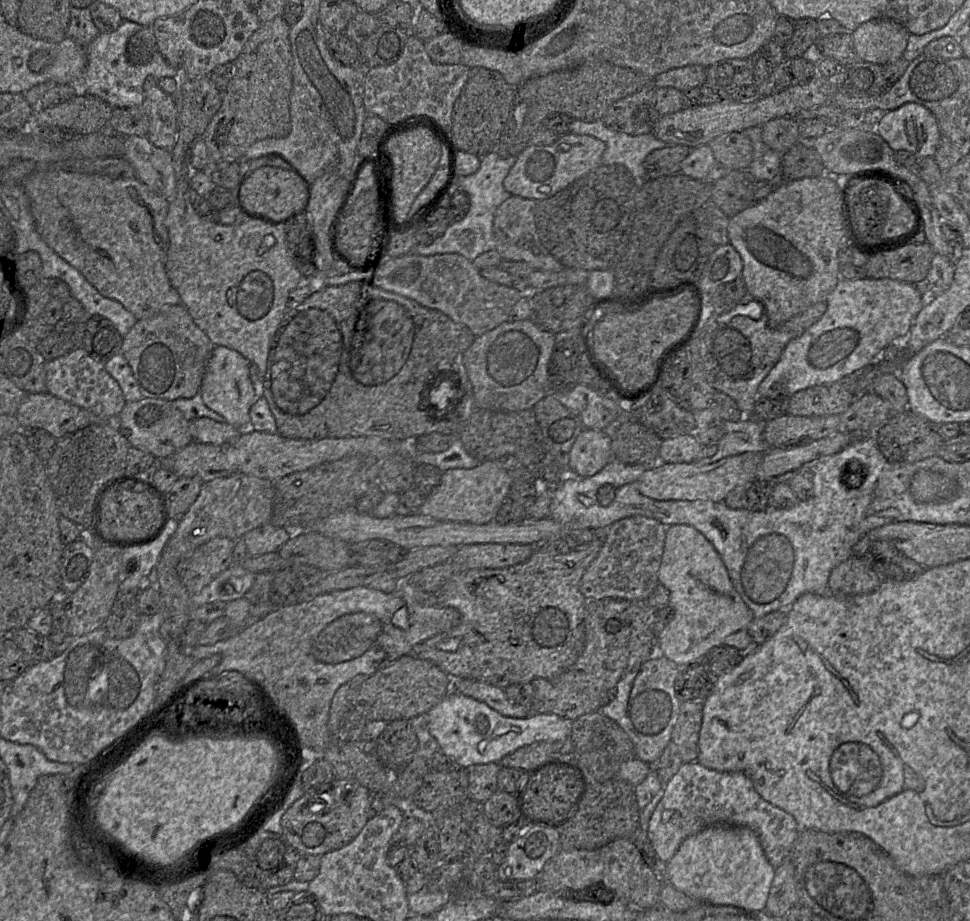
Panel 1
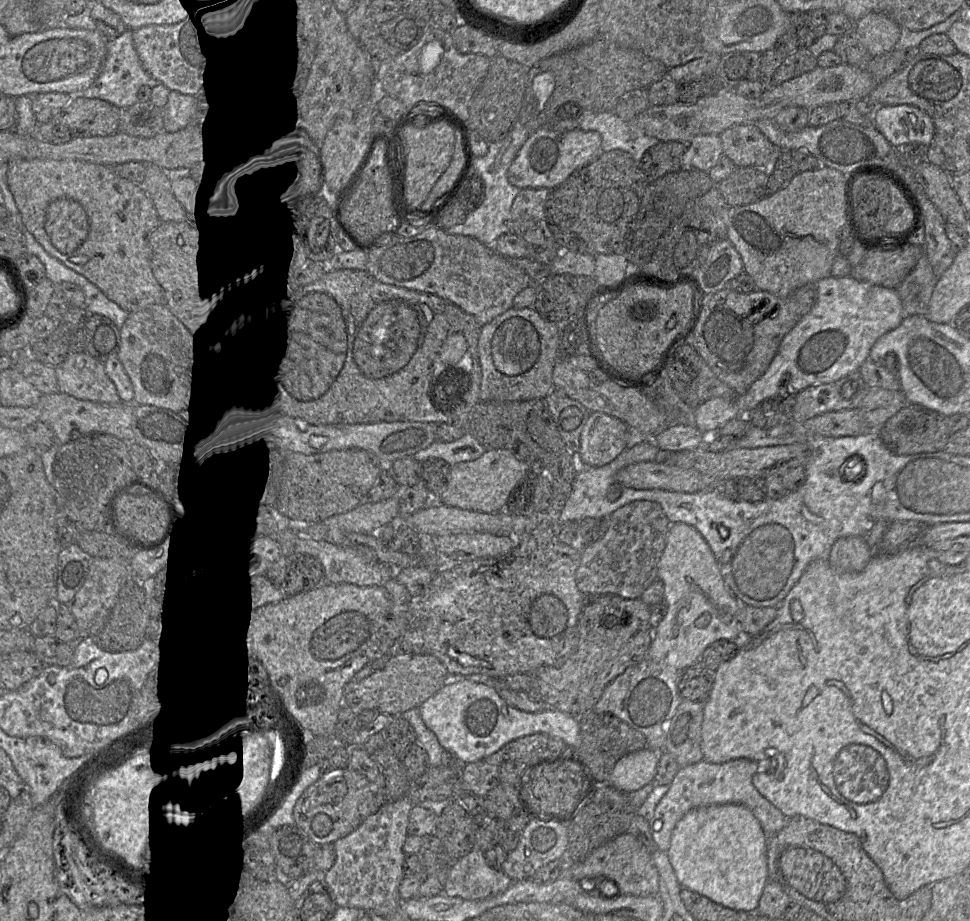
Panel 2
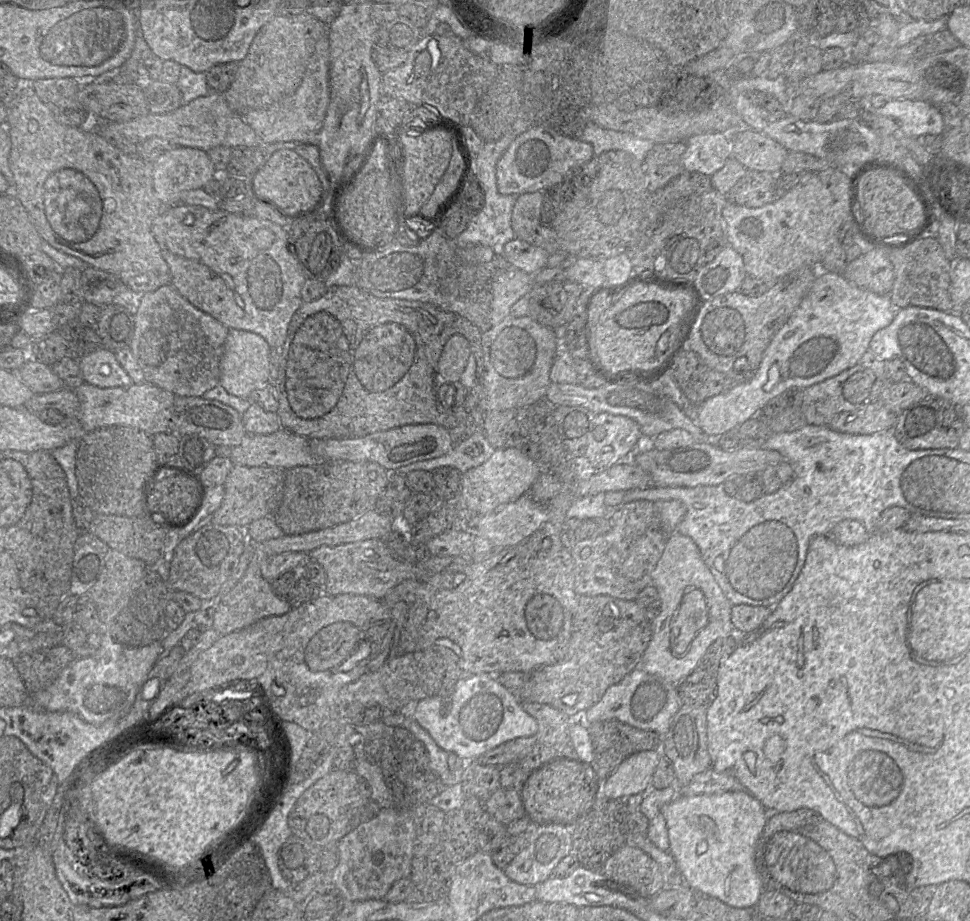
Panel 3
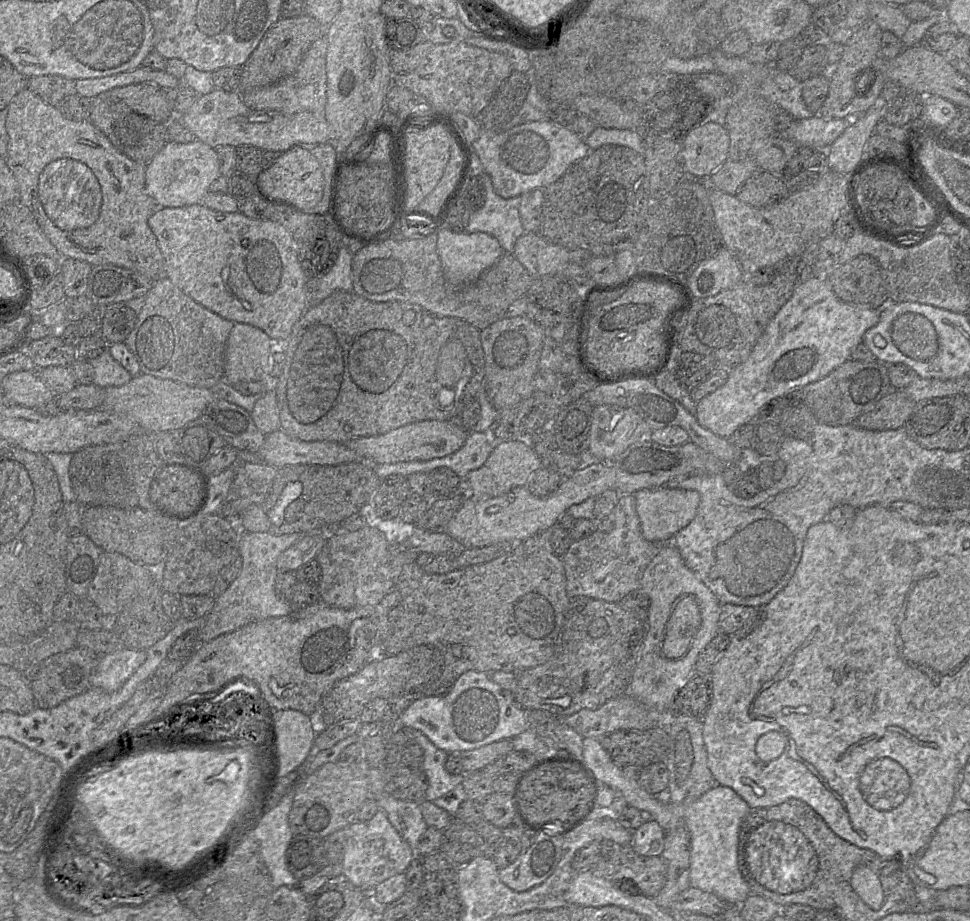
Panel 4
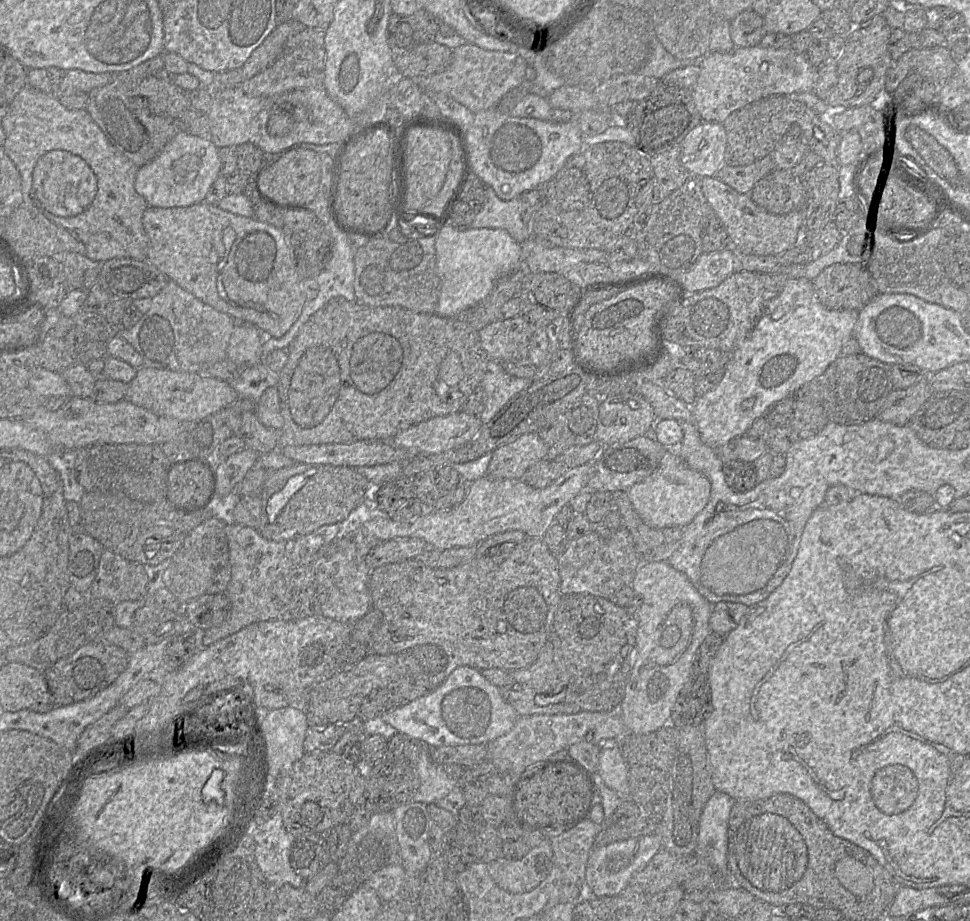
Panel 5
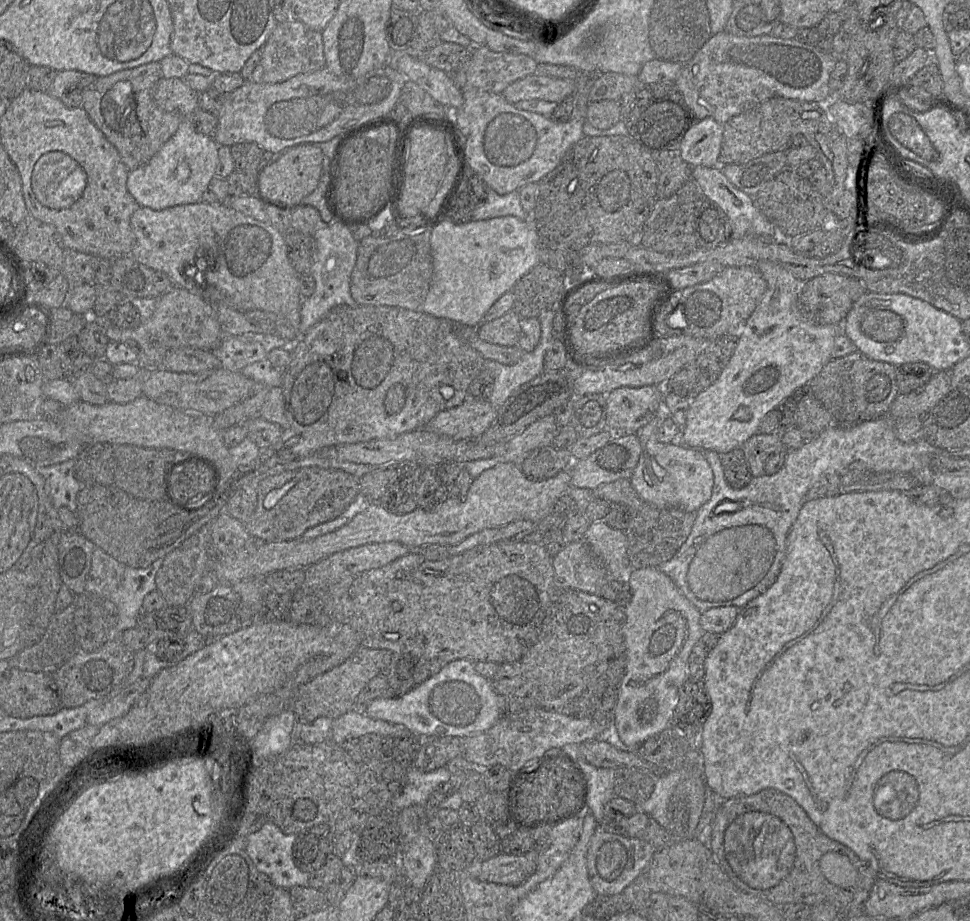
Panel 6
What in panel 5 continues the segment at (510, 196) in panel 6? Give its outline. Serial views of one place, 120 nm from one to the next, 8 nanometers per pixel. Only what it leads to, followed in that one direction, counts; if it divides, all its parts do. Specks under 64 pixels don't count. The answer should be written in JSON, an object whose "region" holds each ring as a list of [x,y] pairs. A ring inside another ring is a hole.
{"region":[[[486,186],[486,203],[475,216],[471,228],[499,228],[506,230],[518,243],[531,238],[529,226],[520,215],[520,197],[502,200],[490,186]]]}

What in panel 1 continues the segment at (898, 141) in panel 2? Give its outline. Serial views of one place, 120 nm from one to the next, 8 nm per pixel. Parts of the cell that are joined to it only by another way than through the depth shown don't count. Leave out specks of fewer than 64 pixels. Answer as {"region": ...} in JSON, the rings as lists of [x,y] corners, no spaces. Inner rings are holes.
{"region":[[[913,102],[885,112],[874,129],[892,150],[905,150],[917,158],[933,157],[940,143],[936,117]]]}

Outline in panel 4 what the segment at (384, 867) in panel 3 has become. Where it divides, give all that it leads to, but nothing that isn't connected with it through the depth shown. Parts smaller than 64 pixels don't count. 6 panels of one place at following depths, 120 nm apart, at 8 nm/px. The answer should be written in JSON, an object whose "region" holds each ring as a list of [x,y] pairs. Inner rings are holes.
{"region":[[[379,808],[367,821],[353,821],[345,829],[345,851],[340,863],[340,872],[358,889],[372,892],[373,888],[391,876],[405,873],[415,858],[414,849],[400,836]]]}

